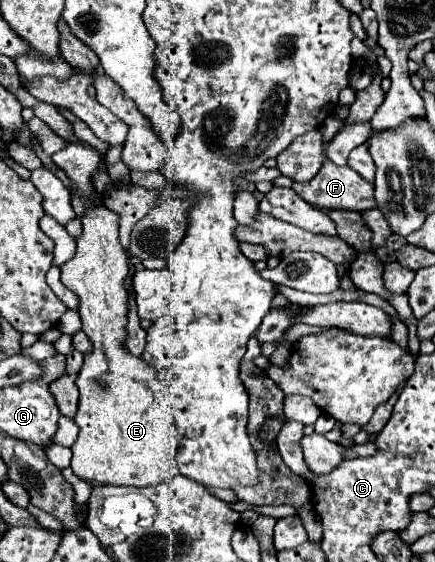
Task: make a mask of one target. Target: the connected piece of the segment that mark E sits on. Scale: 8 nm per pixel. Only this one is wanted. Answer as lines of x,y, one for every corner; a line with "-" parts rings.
91,199
87,203
87,215
81,219
83,221
83,235
77,239
77,253
71,261
67,261
63,267
61,267
61,283
67,285
73,293
77,293
79,297
79,315
81,315
81,321
83,321
83,331
87,333
87,337
91,339
93,343
93,351
85,355
83,359
83,367
75,379
75,385
79,389
79,411
75,415
75,423
79,427
79,437
77,441
73,443
71,451
73,451
73,459
71,459
71,469
73,473
79,477
79,479
95,479
95,481
101,481
101,483
111,483
111,485
129,485
129,487
147,487
147,485
155,485
155,483
161,483
161,481
167,481
167,479
173,479
175,475
179,475
179,469
177,469
177,451
179,451
179,437
177,437
177,429
175,429
175,419
169,411
169,395
167,395
167,387
157,379
157,373
151,365
147,365
143,359
131,355
127,349
125,349
125,339
127,339
127,291
125,291
125,275
127,275
127,257
125,257
125,251
119,243
119,217
117,213
109,211
107,207
99,207
95,205
95,201

